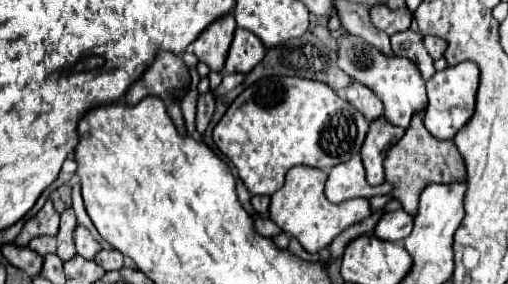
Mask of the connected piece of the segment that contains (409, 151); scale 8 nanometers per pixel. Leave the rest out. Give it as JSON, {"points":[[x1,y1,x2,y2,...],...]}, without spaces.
{"points":[[416,112,412,116,412,122,406,130,406,134,402,136,402,140,392,146,388,150,388,156,384,160,384,168,386,168,386,180,394,186,394,198,402,202,404,210,408,214,416,214,418,208,418,196,424,190,426,184,430,182,438,182,438,184,452,184,456,180,464,180,466,178,466,168,464,168,464,160,458,152,458,148,454,146,452,140,436,140,422,124,422,112]]}

